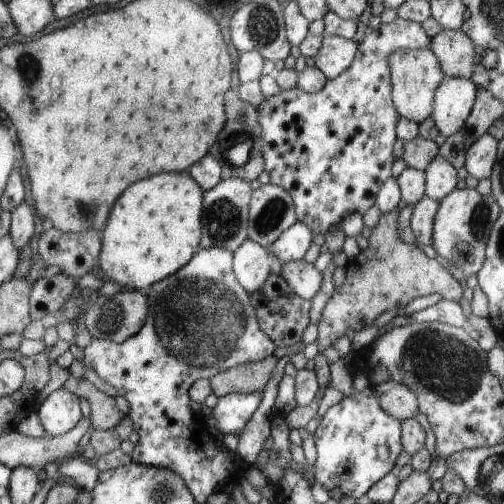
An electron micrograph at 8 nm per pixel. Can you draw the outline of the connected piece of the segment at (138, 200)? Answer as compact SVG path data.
M189 172L150 176L114 203L101 235L98 264L110 280L138 291L181 270L200 250L202 187Z

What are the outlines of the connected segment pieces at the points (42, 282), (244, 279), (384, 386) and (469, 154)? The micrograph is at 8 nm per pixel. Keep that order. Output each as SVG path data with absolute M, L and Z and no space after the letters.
M56 266L46 267L30 292L32 321L40 321L46 314L64 306L74 290L74 280L58 272Z
M246 240L233 252L233 271L249 293L260 291L272 274L268 260L269 251L266 246Z
M385 381L375 386L381 407L396 420L415 418L418 414L418 400L410 388L394 381Z
M483 134L466 151L465 164L467 174L474 176L477 180L489 178L497 159L498 142L494 136Z

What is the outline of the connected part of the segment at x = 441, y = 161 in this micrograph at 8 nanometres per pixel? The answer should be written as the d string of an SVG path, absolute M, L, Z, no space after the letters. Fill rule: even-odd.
M441 154L425 170L425 196L441 201L449 195L458 184L456 168Z

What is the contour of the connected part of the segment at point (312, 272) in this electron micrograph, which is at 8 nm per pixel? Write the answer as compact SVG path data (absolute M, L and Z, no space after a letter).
M304 259L282 263L280 276L286 280L294 294L303 299L312 299L322 286L322 273Z

